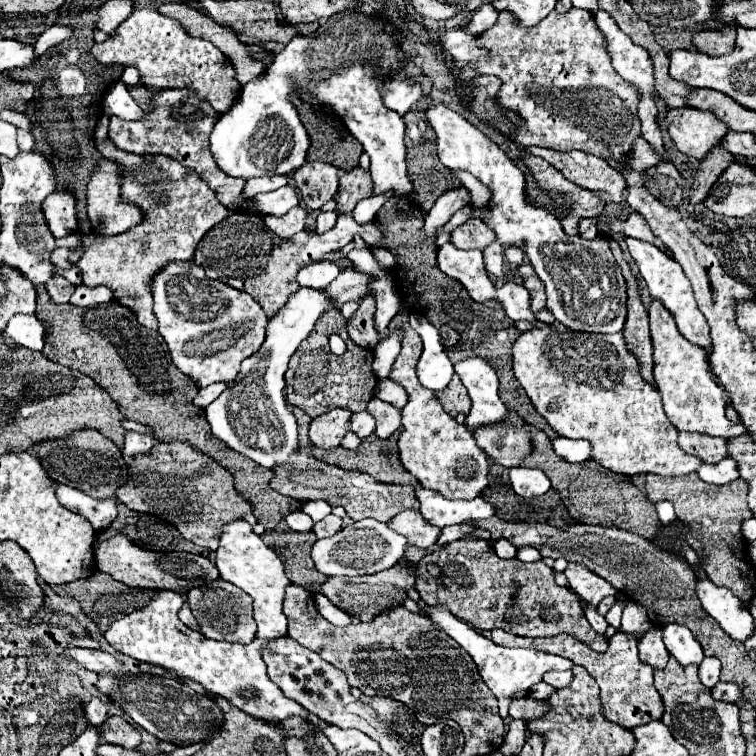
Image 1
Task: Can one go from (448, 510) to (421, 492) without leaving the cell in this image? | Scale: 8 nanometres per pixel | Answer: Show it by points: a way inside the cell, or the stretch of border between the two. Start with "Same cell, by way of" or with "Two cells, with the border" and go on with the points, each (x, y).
Same cell, by way of (433, 502)

